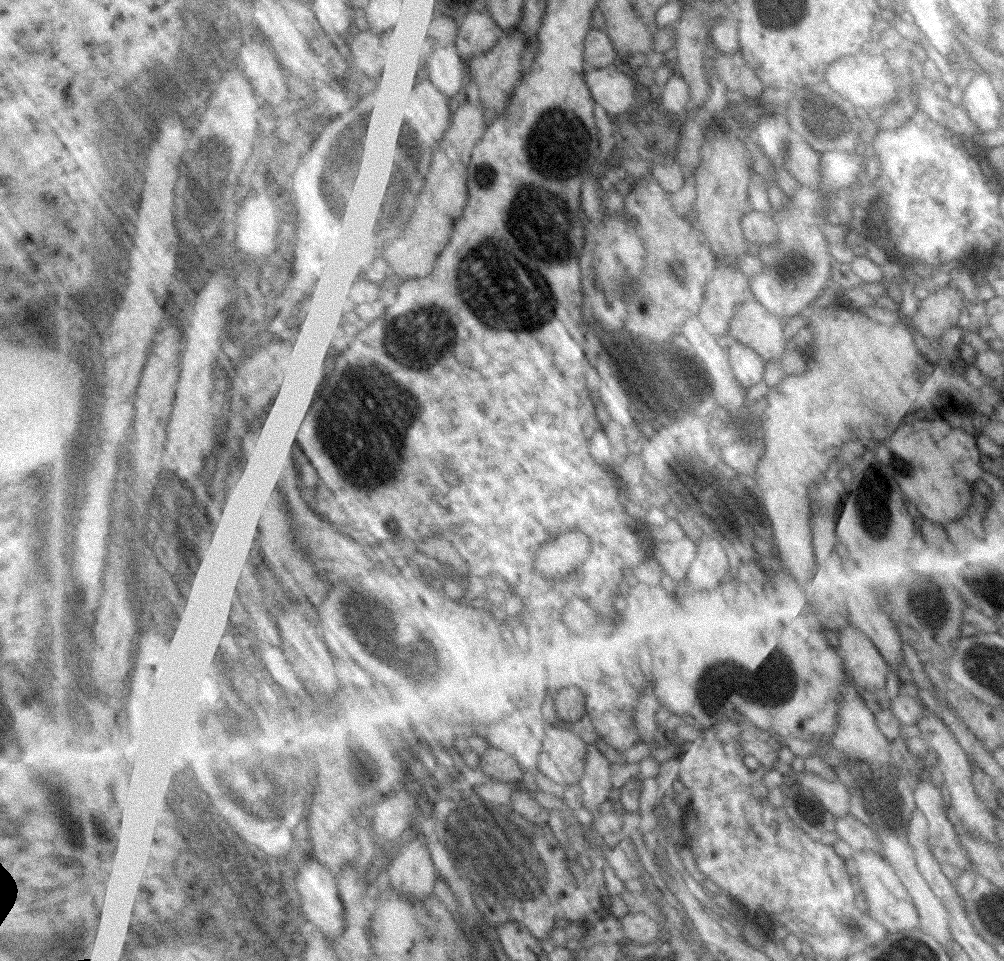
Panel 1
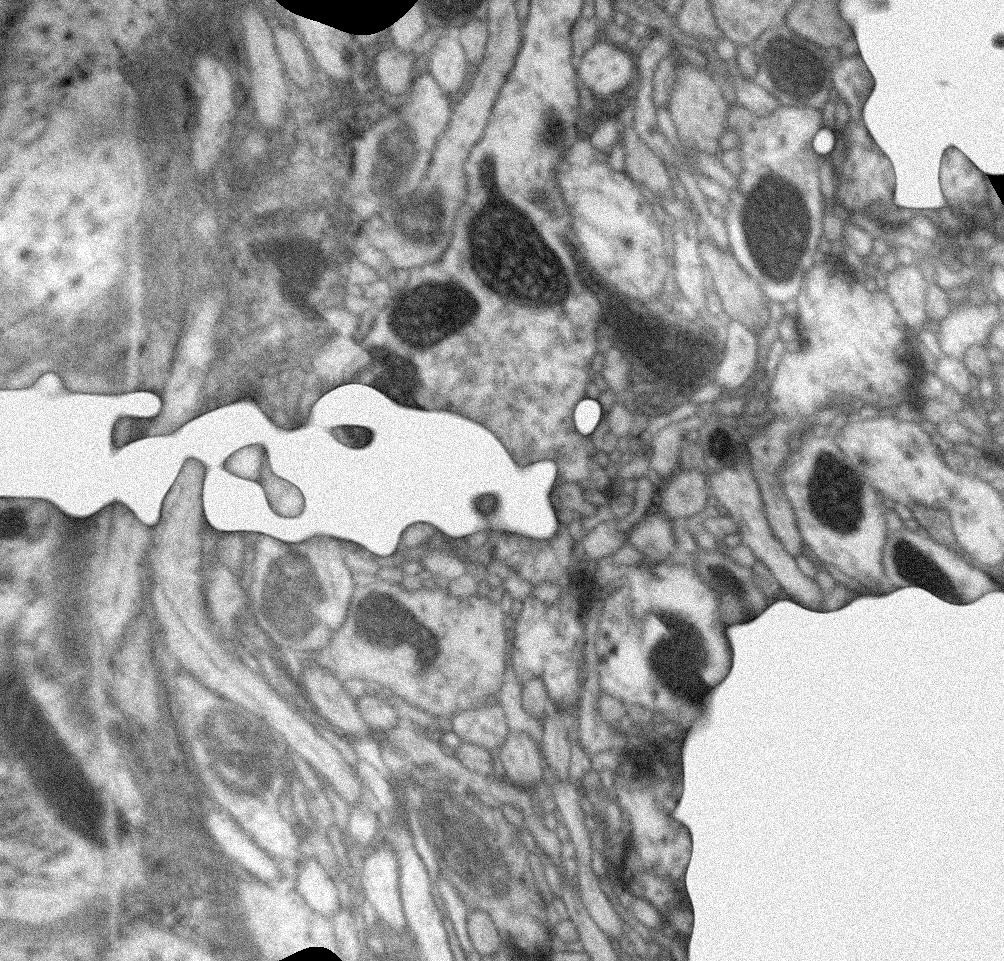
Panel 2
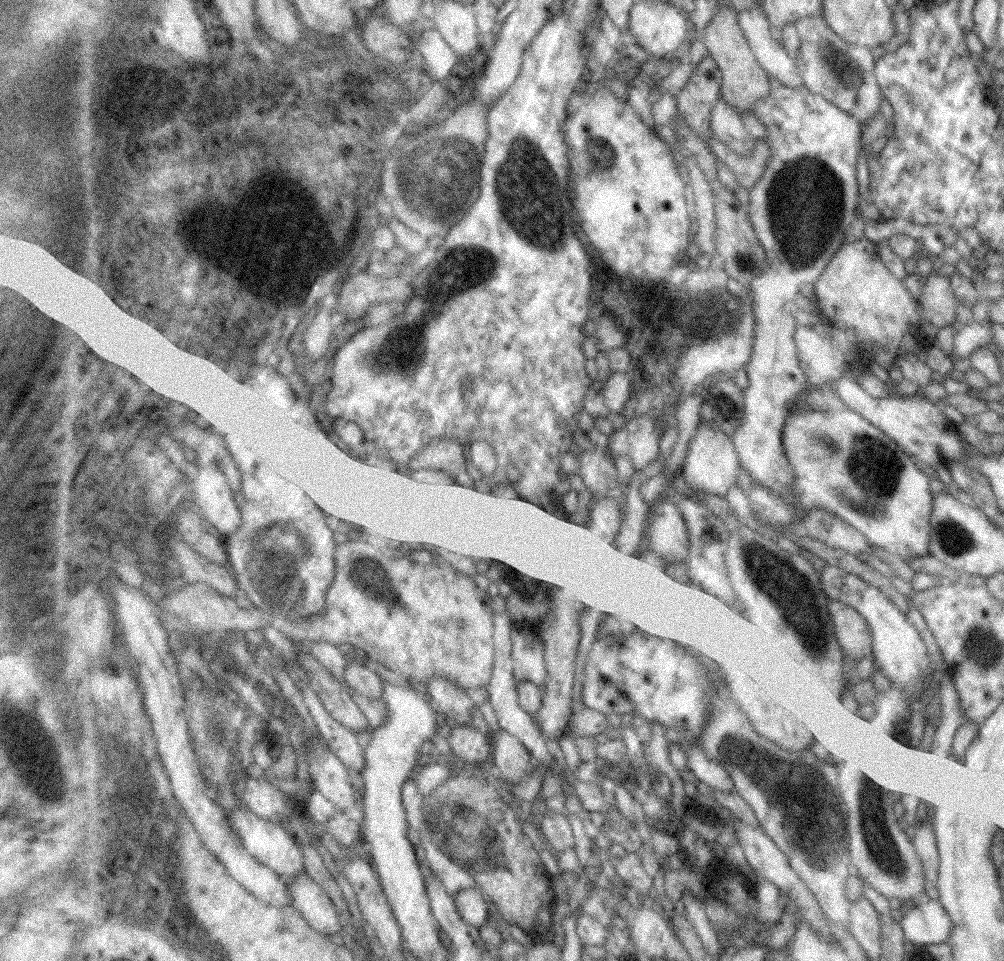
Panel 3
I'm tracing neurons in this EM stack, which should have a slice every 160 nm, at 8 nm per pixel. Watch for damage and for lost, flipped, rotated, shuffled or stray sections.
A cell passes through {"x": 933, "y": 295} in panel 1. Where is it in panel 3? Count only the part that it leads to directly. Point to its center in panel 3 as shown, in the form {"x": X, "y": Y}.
{"x": 939, "y": 302}

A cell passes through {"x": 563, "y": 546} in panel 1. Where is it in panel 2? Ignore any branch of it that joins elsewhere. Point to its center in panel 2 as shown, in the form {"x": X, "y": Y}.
{"x": 569, "y": 496}

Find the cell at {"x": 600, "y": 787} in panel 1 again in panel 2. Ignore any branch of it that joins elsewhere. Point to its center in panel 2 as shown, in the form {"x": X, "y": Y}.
{"x": 557, "y": 745}

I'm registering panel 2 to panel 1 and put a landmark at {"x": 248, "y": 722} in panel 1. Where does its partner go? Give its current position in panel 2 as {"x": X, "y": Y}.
{"x": 253, "y": 710}

